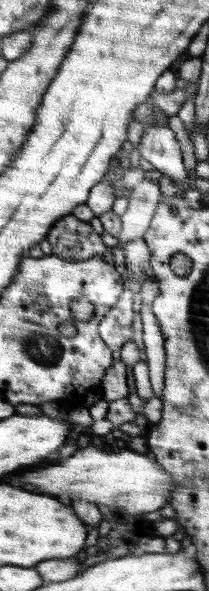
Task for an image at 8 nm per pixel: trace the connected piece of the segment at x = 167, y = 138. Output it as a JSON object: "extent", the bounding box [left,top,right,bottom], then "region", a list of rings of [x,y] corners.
{"extent":[136,126,187,182],"region":[[[168,126],[148,128],[136,145],[140,156],[173,182],[182,182],[187,177],[182,160],[180,144]]]}

